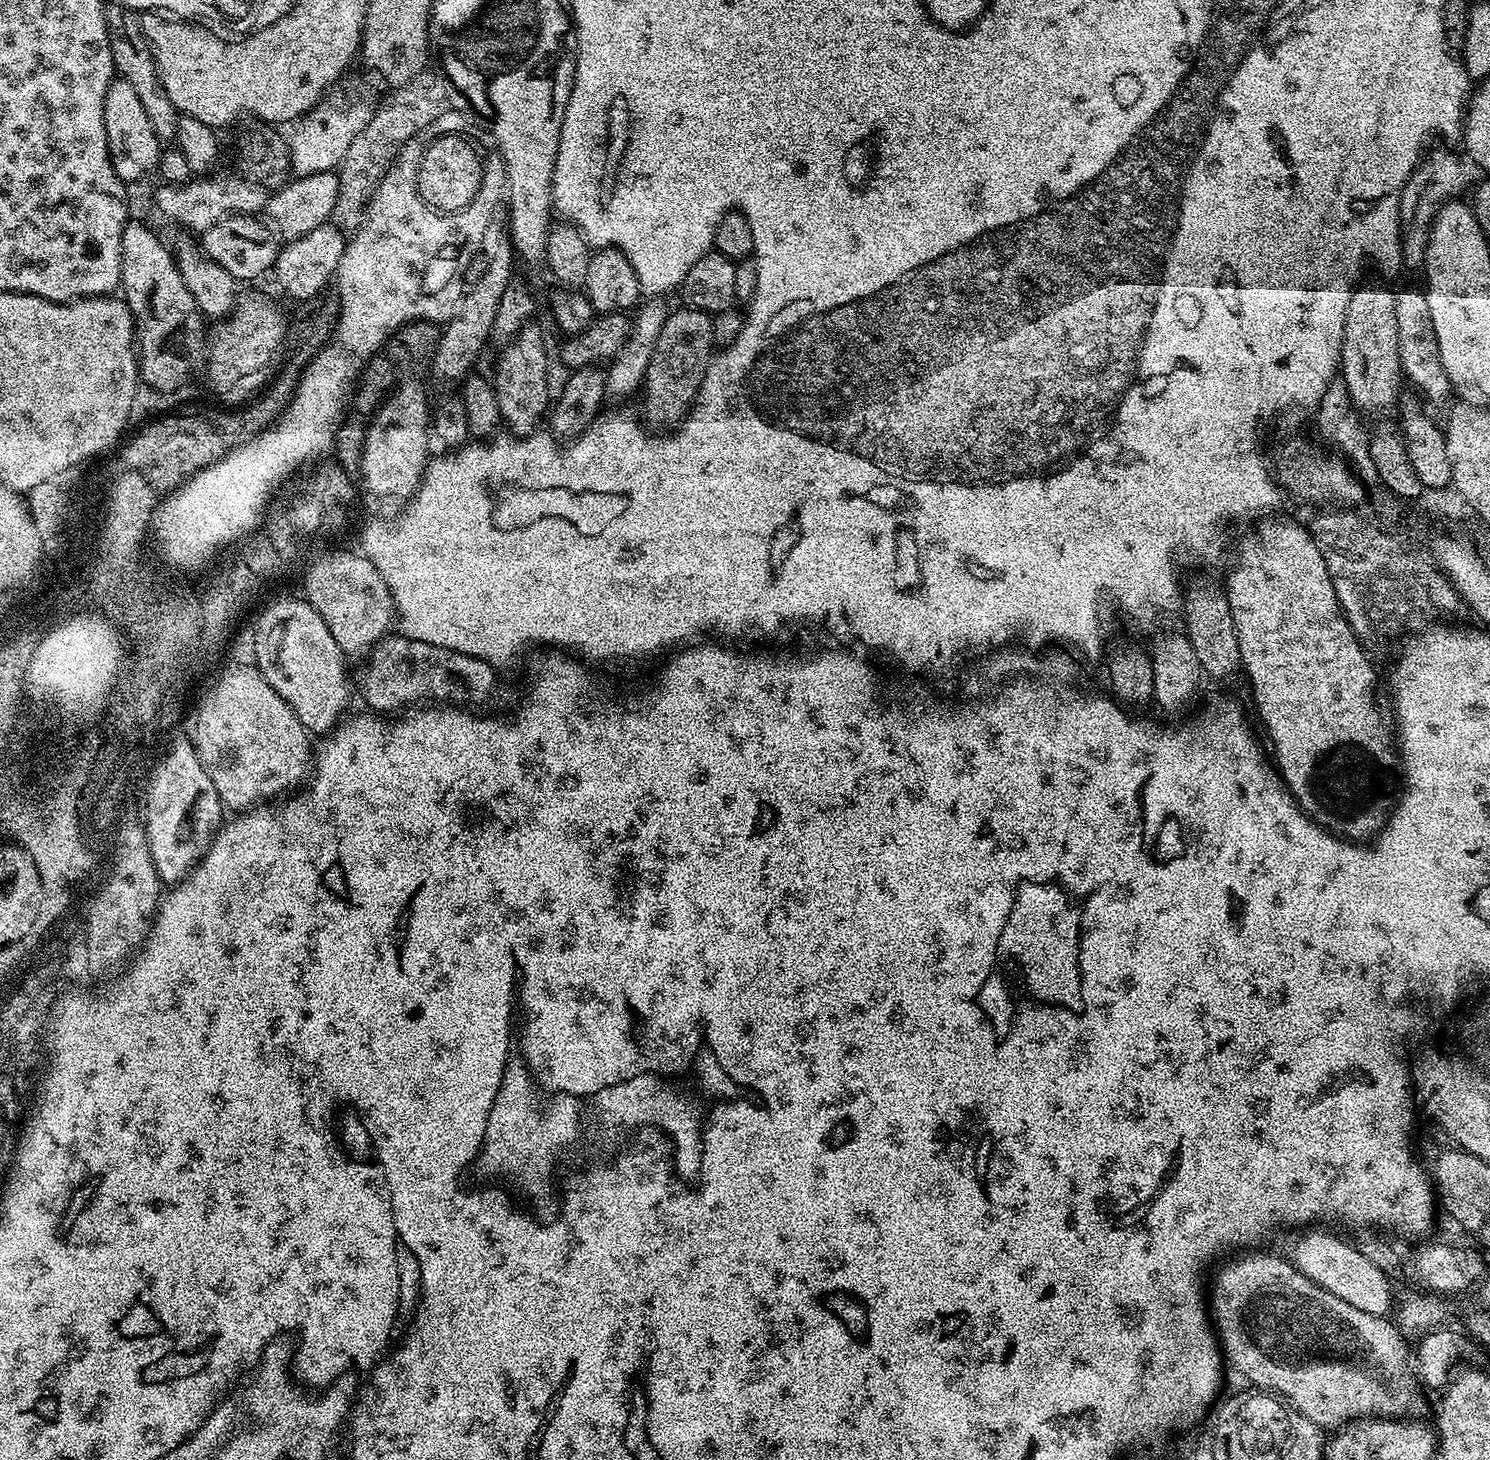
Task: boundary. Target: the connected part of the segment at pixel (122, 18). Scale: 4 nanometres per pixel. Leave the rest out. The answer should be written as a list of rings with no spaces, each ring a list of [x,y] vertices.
[[[117,7],[115,11],[107,13],[110,54],[112,55],[112,66],[115,75],[121,80],[130,82],[134,94],[138,94],[138,99],[140,99],[146,110],[146,118],[150,118],[150,126],[154,126],[156,137],[161,142],[175,141],[176,131],[178,130],[178,122],[176,121],[178,113],[158,78],[152,47],[148,45],[147,38],[140,31],[139,15],[133,12],[131,8]]]

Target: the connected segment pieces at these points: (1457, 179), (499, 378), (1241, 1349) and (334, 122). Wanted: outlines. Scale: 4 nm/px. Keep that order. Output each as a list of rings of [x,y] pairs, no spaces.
[[[1433,147],[1416,165],[1406,186],[1400,191],[1400,254],[1403,267],[1423,269],[1428,245],[1428,229],[1441,204],[1459,197],[1464,188],[1464,172],[1460,160],[1444,148]]]
[[[526,326],[511,340],[503,345],[500,357],[496,360],[496,376],[494,375],[494,387],[500,418],[505,425],[509,424],[511,431],[516,434],[528,434],[537,427],[540,415],[547,413],[550,408],[550,396],[548,400],[548,352],[544,349],[544,336],[533,326]]]
[[[1248,1250],[1237,1260],[1225,1259],[1220,1269],[1216,1272],[1216,1277],[1210,1280],[1210,1316],[1214,1321],[1215,1331],[1218,1333],[1218,1342],[1222,1347],[1222,1356],[1229,1365],[1232,1364],[1249,1380],[1251,1387],[1256,1390],[1267,1390],[1291,1404],[1297,1412],[1302,1413],[1310,1422],[1314,1422],[1321,1430],[1339,1430],[1351,1420],[1361,1420],[1364,1416],[1383,1416],[1385,1418],[1420,1418],[1428,1408],[1428,1400],[1424,1397],[1425,1389],[1422,1387],[1417,1374],[1414,1371],[1413,1361],[1410,1359],[1409,1341],[1403,1332],[1391,1319],[1374,1314],[1365,1314],[1363,1310],[1358,1310],[1355,1306],[1350,1306],[1350,1302],[1342,1302],[1342,1298],[1337,1298],[1335,1294],[1330,1294],[1330,1290],[1324,1290],[1318,1282],[1306,1278],[1294,1267],[1291,1260],[1283,1255],[1271,1256],[1264,1250]]]
[[[332,90],[323,100],[300,117],[295,125],[296,133],[290,136],[290,155],[292,158],[291,171],[296,176],[309,176],[319,172],[328,172],[336,165],[347,148],[352,136],[359,132],[368,118],[368,109],[351,102],[343,90]]]

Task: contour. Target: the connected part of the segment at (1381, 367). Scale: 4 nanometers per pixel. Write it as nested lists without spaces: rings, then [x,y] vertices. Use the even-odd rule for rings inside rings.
[[[1361,283],[1353,287],[1350,306],[1346,306],[1346,326],[1342,334],[1340,371],[1350,398],[1361,414],[1384,414],[1401,399],[1400,355],[1398,354],[1398,314],[1394,314],[1396,292],[1380,284]]]

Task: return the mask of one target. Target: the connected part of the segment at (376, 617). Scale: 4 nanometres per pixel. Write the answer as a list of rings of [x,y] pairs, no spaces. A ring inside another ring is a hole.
[[[332,548],[318,553],[304,572],[302,591],[303,599],[322,614],[322,622],[326,622],[330,634],[334,634],[334,642],[338,642],[341,652],[349,657],[359,652],[371,653],[374,645],[389,635],[391,628],[388,627],[394,624],[392,595],[382,574],[367,556],[356,552]]]

